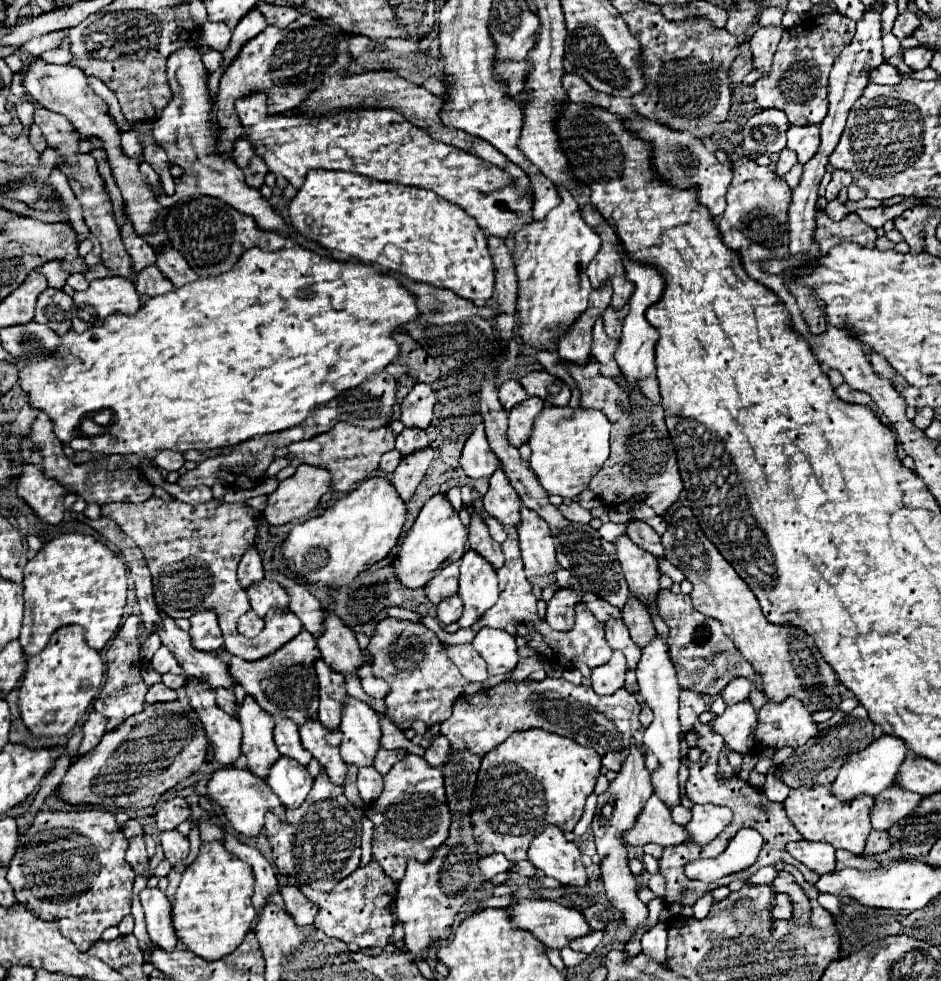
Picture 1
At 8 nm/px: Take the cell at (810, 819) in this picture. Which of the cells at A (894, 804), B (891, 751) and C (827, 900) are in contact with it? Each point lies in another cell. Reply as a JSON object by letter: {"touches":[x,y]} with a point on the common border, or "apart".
{"A":{"touches":[870,816]},"B":{"touches":[852,798]},"C":"apart"}

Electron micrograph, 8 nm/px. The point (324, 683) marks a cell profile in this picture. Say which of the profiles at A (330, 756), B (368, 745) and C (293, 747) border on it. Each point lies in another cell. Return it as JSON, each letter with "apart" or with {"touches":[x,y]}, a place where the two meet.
{"A":{"touches":[324,726]},"B":{"touches":[340,711]},"C":"apart"}

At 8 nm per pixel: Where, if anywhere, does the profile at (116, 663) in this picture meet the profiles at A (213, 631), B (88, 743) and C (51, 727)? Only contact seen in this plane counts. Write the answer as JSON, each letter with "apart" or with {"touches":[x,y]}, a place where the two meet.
{"A":"apart","B":{"touches":[103,716]},"C":{"touches":[102,680]}}

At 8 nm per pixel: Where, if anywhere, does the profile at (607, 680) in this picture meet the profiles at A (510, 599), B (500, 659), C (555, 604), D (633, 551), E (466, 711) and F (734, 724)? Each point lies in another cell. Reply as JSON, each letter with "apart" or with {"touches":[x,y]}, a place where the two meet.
{"A":{"touches":[606,662]},"B":"apart","C":"apart","D":"apart","E":{"touches":[605,694]},"F":"apart"}

